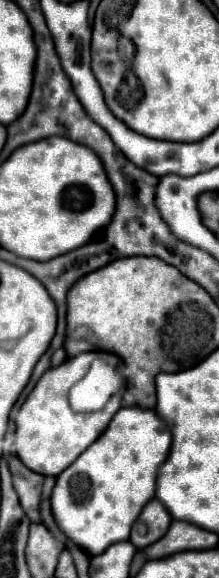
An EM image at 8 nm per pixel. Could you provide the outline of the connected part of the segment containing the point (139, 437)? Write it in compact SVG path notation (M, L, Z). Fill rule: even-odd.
M122 407L104 433L98 437L96 443L92 443L68 469L64 469L56 477L56 485L50 495L50 507L56 525L60 531L82 551L86 551L90 557L100 555L108 545L126 541L132 529L132 523L140 515L140 509L154 497L154 485L156 485L156 471L160 463L168 457L170 451L170 431L166 423L156 415L154 409L138 409L138 407Z

